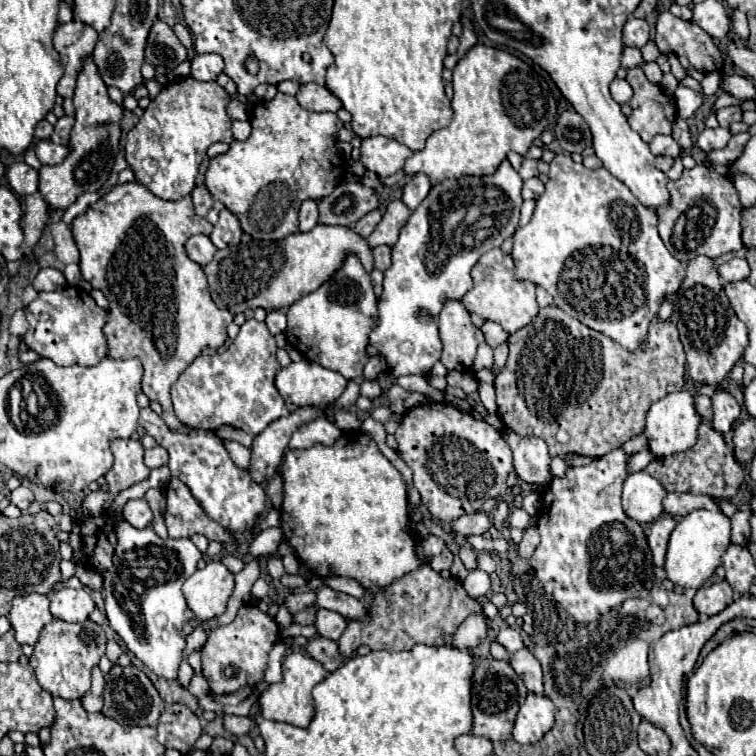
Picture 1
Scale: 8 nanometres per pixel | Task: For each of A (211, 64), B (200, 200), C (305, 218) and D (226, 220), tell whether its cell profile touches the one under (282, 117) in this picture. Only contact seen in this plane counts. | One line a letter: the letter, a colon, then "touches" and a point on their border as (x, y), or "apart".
A: apart
B: touches (209, 191)
C: touches (300, 208)
D: touches (234, 215)

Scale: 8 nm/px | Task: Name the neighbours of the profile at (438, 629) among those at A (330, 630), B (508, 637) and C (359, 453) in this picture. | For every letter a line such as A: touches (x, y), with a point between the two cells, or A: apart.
A: touches (343, 631)
B: apart
C: touches (398, 578)

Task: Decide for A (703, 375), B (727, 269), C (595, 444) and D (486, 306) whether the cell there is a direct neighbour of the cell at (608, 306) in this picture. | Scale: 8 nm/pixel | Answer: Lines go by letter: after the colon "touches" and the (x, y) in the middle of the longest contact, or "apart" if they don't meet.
A: touches (682, 281)
B: apart
C: touches (603, 333)
D: touches (517, 276)

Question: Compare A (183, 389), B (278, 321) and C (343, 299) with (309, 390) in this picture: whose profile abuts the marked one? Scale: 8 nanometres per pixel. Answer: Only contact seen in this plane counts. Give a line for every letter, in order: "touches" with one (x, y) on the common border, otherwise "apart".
A: touches (276, 386)
B: apart
C: touches (327, 368)

